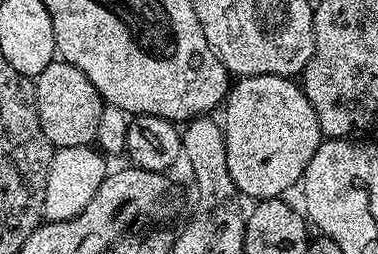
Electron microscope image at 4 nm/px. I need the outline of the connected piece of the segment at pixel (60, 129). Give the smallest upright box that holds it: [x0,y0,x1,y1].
[34,59,104,149]

